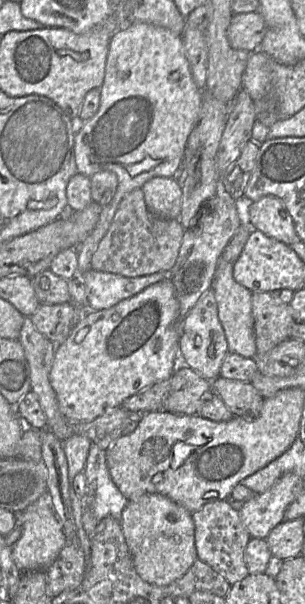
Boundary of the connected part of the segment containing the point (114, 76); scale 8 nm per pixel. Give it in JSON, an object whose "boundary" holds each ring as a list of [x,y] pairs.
{"boundary":[[[142,22],[133,23],[130,27],[126,29],[117,30],[112,35],[109,42],[108,55],[105,65],[105,77],[103,84],[100,87],[99,108],[93,117],[86,121],[79,122],[74,139],[74,156],[78,173],[81,173],[87,177],[91,177],[92,175],[100,171],[112,171],[116,174],[118,178],[118,185],[112,200],[106,206],[102,207],[102,210],[99,215],[99,220],[93,231],[78,247],[74,248],[76,249],[78,255],[78,274],[84,273],[91,268],[92,256],[96,251],[99,242],[107,233],[111,225],[111,222],[115,216],[115,213],[122,199],[126,195],[128,195],[135,189],[142,188],[142,186],[148,180],[154,177],[176,178],[183,164],[188,137],[192,132],[200,115],[202,100],[203,90],[197,87],[192,77],[190,64],[184,51],[182,35],[160,26]]]}

